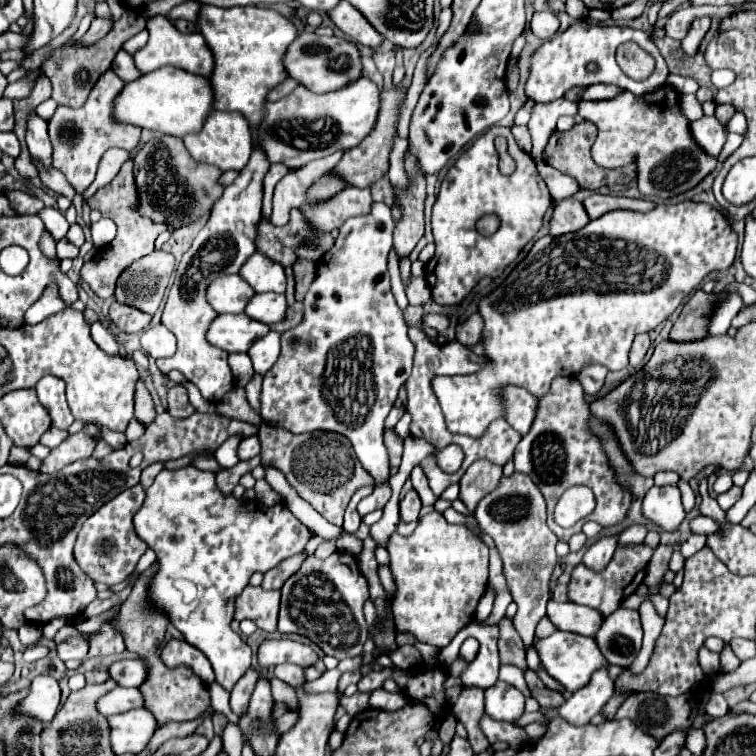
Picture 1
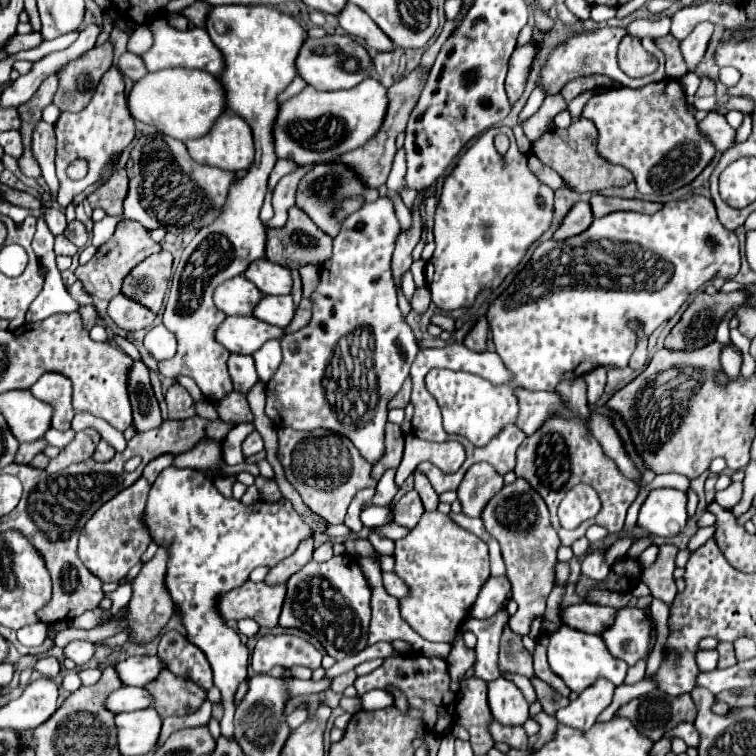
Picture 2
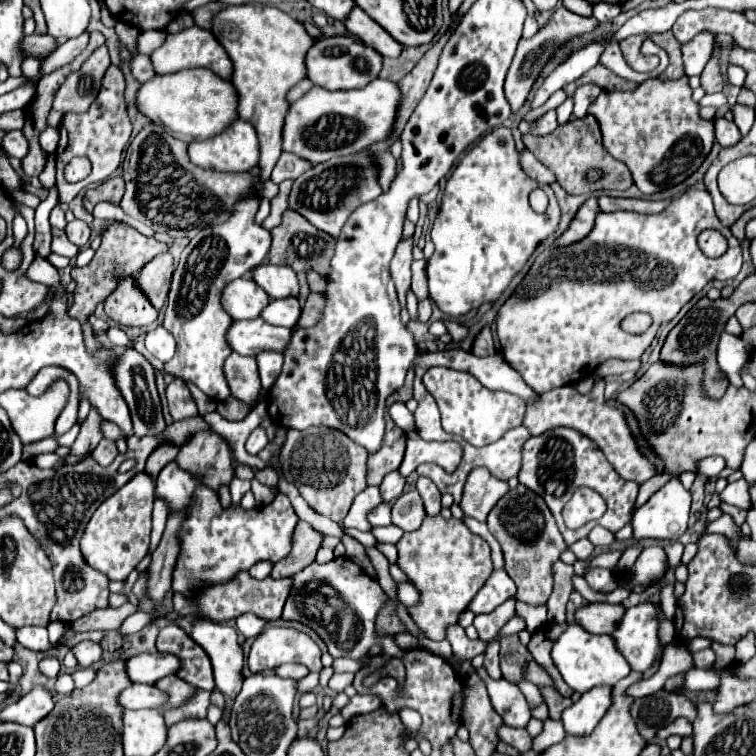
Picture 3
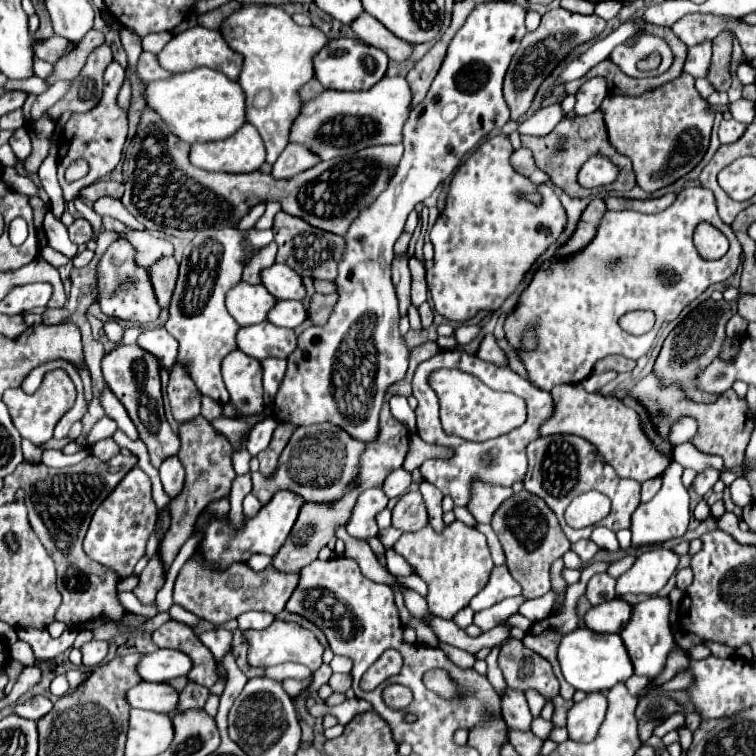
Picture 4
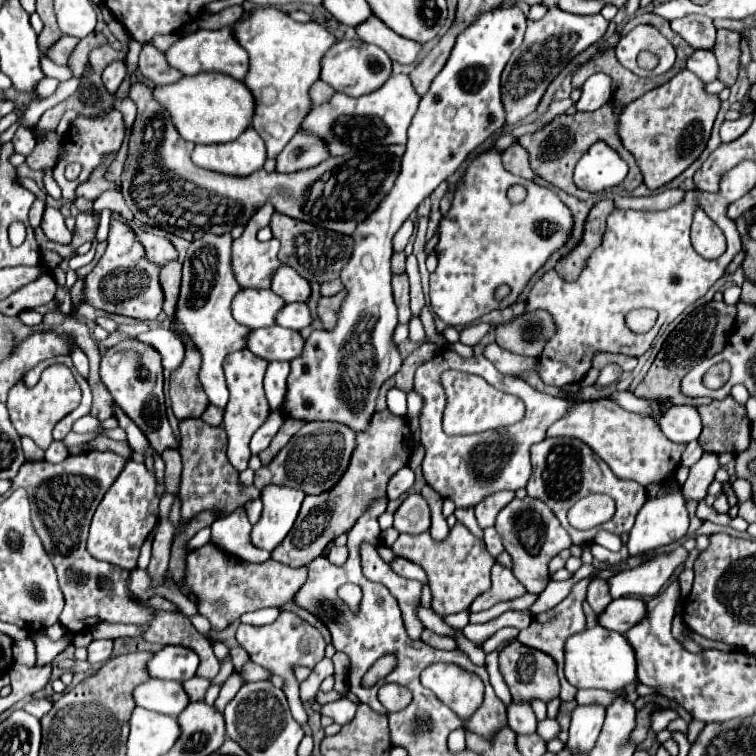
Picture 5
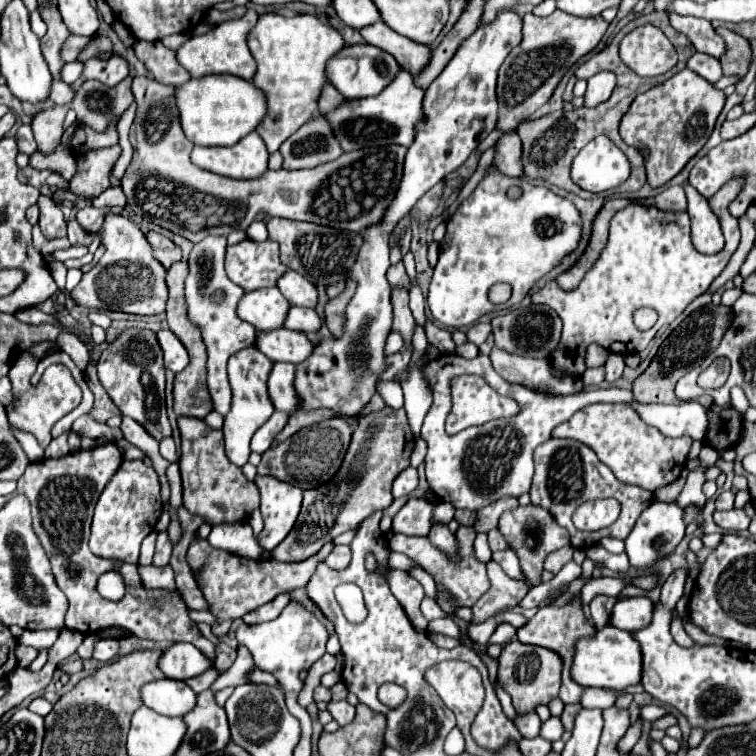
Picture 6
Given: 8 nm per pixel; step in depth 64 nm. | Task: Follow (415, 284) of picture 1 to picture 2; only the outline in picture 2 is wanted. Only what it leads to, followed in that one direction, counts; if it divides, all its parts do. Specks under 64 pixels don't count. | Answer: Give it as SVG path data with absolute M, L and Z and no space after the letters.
M416 288L410 304L416 304L416 312L424 312L426 304L430 304L430 292L428 292L428 288Z

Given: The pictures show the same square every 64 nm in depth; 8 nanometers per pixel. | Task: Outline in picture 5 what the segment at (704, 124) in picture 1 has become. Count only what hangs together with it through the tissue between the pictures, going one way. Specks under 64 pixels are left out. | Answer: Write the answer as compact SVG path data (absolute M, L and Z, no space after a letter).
M742 116L742 118L736 118L736 120L726 120L720 126L722 142L732 142L732 140L740 138L748 130L750 124L752 124L752 116Z

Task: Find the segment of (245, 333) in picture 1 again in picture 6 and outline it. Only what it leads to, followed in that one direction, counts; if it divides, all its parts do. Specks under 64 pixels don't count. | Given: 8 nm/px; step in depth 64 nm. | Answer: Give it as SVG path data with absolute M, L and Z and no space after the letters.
M276 328L272 332L258 332L254 340L256 350L266 354L272 362L304 362L312 354L312 342L304 332Z

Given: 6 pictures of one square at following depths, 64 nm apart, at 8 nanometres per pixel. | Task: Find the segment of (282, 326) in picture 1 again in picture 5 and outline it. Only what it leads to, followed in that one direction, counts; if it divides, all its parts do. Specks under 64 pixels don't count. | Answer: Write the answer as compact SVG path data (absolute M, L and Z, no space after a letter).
M338 292L334 296L320 296L318 300L318 308L316 308L316 316L320 318L322 326L326 330L330 330L334 324L336 324L336 314L338 314L338 308L340 308L340 302L344 300L344 292Z

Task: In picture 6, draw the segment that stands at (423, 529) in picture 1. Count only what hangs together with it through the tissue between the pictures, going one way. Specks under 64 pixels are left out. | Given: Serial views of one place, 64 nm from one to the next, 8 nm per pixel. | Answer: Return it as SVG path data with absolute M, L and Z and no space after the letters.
M460 526L456 530L456 542L458 542L458 562L454 562L448 554L444 554L442 550L438 550L428 538L416 538L416 536L406 536L406 534L394 534L394 538L390 540L390 548L394 552L406 554L408 558L412 558L418 566L422 566L436 582L436 604L446 612L452 614L456 612L456 608L462 606L472 606L488 588L490 588L490 580L486 574L486 562L480 562L474 556L474 538L476 538L476 530L472 526Z

